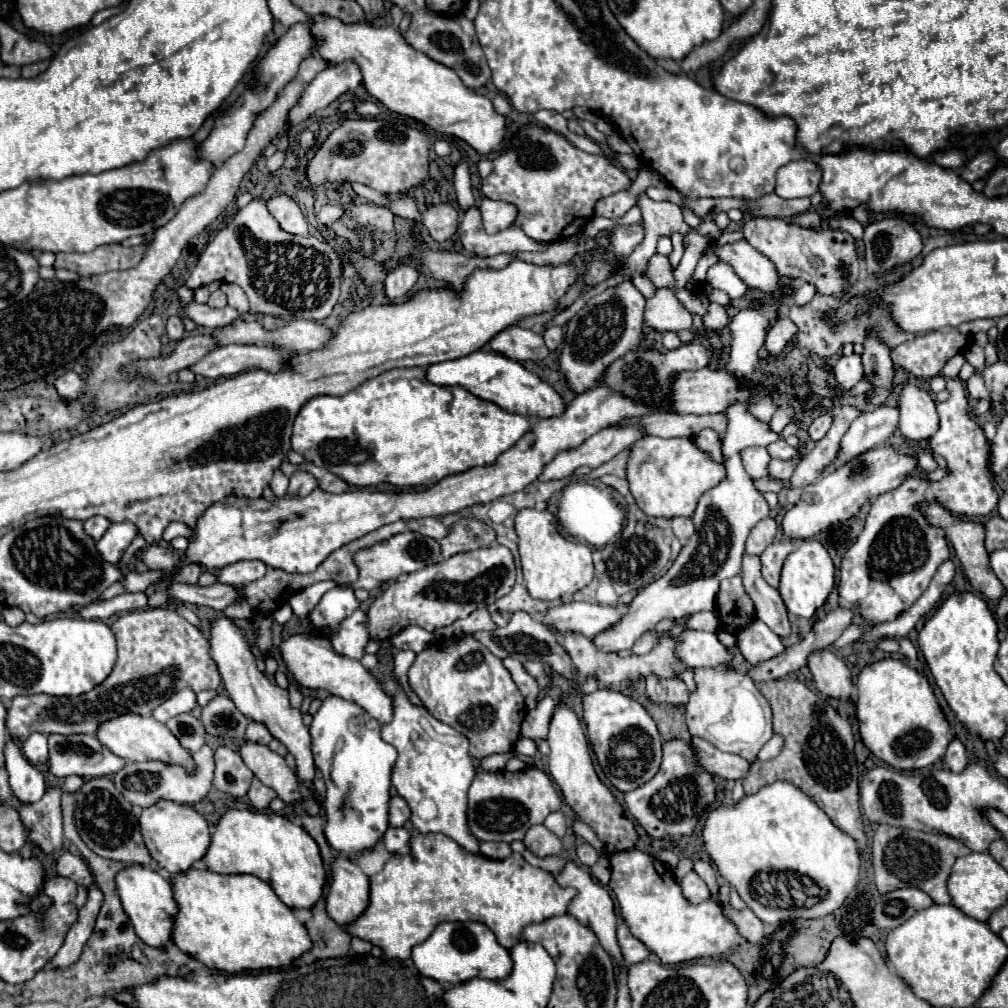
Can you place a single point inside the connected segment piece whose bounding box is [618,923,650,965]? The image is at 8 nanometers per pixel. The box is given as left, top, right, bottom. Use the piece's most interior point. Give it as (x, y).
(633, 951)

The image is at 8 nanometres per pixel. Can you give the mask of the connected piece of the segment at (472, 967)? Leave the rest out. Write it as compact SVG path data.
M444 921L438 923L432 935L412 949L412 961L416 969L438 983L458 985L474 977L482 979L504 979L512 971L512 959L508 949L500 947L490 927L476 921Z

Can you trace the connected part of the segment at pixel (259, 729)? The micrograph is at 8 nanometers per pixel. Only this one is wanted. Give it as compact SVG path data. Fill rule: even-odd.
M250 721L248 727L246 727L246 739L248 739L248 741L254 741L254 743L264 743L264 745L268 745L268 743L272 741L272 735L270 735L270 731L266 729L266 725L256 723L256 721Z

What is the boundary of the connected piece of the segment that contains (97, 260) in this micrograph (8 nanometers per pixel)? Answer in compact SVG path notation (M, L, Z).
M104 245L96 247L90 253L58 253L54 267L70 269L80 277L100 275L114 269L136 267L146 251L146 245L122 247L122 245Z

